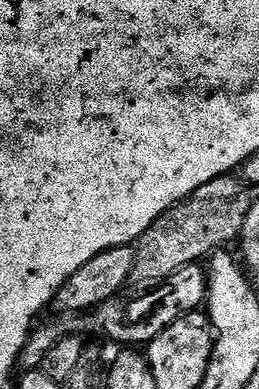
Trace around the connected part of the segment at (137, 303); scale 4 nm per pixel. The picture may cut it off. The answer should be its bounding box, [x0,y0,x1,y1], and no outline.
[19,264,209,370]

